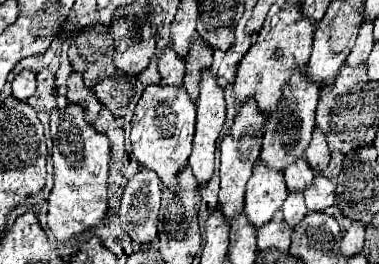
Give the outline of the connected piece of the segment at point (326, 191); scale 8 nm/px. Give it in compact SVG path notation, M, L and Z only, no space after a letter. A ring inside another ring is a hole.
M317 174L313 184L303 194L305 194L305 204L309 210L325 210L333 204L335 188L329 178L325 178L323 174Z

